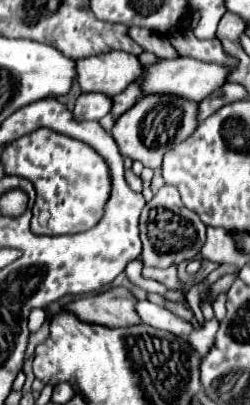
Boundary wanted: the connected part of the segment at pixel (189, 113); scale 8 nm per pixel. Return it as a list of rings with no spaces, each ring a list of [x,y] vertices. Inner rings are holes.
[[[143,94],[131,110],[117,118],[111,134],[123,156],[155,170],[161,166],[163,154],[189,138],[197,124],[197,102],[179,98],[177,94]]]

